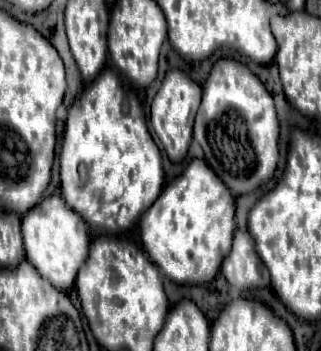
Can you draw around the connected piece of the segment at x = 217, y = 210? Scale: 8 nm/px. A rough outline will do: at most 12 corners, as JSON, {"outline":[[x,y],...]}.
{"outline":[[192,160],[140,218],[148,258],[208,284],[230,254],[234,196]]}

